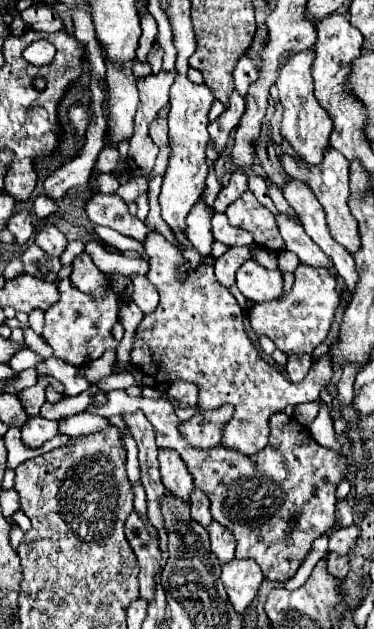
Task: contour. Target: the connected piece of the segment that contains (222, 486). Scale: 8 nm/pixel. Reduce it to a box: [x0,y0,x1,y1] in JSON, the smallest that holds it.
[86,390,348,580]

